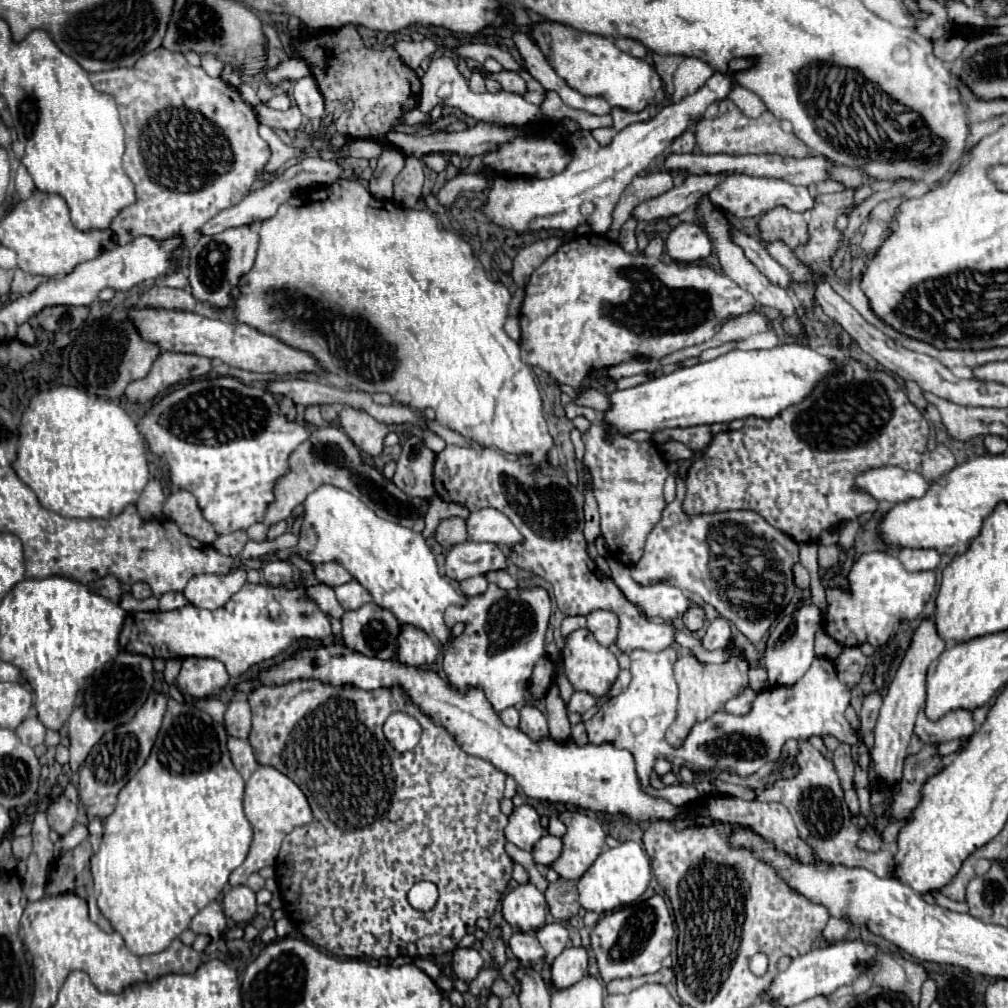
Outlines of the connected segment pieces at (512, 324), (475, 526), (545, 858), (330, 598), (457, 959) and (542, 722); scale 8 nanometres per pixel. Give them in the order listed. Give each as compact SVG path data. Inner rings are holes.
M510 315L510 317L506 319L504 329L506 329L506 333L508 333L510 339L520 341L520 323L518 323L518 317L512 317L512 315Z
M484 509L470 513L468 517L468 533L472 541L490 541L490 543L504 543L516 547L524 543L522 533L516 525L496 509Z
M544 835L540 843L536 843L536 847L532 849L534 861L546 867L550 867L560 857L560 853L562 853L562 839L552 837L552 835Z
M328 585L308 587L308 595L312 595L312 599L316 599L316 603L320 603L320 609L324 613L328 613L332 619L342 619L342 615L346 613L344 607L340 607L334 591Z
M458 947L454 951L454 957L452 957L452 963L454 963L454 971L460 979L464 979L466 983L472 983L480 969L482 969L482 957L476 949L462 949Z
M534 705L522 707L522 711L520 711L520 731L524 731L532 741L540 741L540 739L548 737L546 717Z

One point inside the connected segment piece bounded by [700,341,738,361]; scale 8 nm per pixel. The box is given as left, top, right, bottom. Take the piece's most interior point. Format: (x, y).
(709, 354)

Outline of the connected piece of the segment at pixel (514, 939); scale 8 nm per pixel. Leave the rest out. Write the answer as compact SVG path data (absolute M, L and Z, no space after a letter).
M514 933L510 937L510 949L512 953L522 961L522 963L528 963L528 961L538 961L538 959L544 959L544 949L540 947L538 939L532 935L532 933Z

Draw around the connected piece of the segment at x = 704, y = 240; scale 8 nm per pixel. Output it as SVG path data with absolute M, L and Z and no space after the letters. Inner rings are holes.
M680 223L670 231L666 249L674 261L694 263L712 253L712 241L696 223Z

